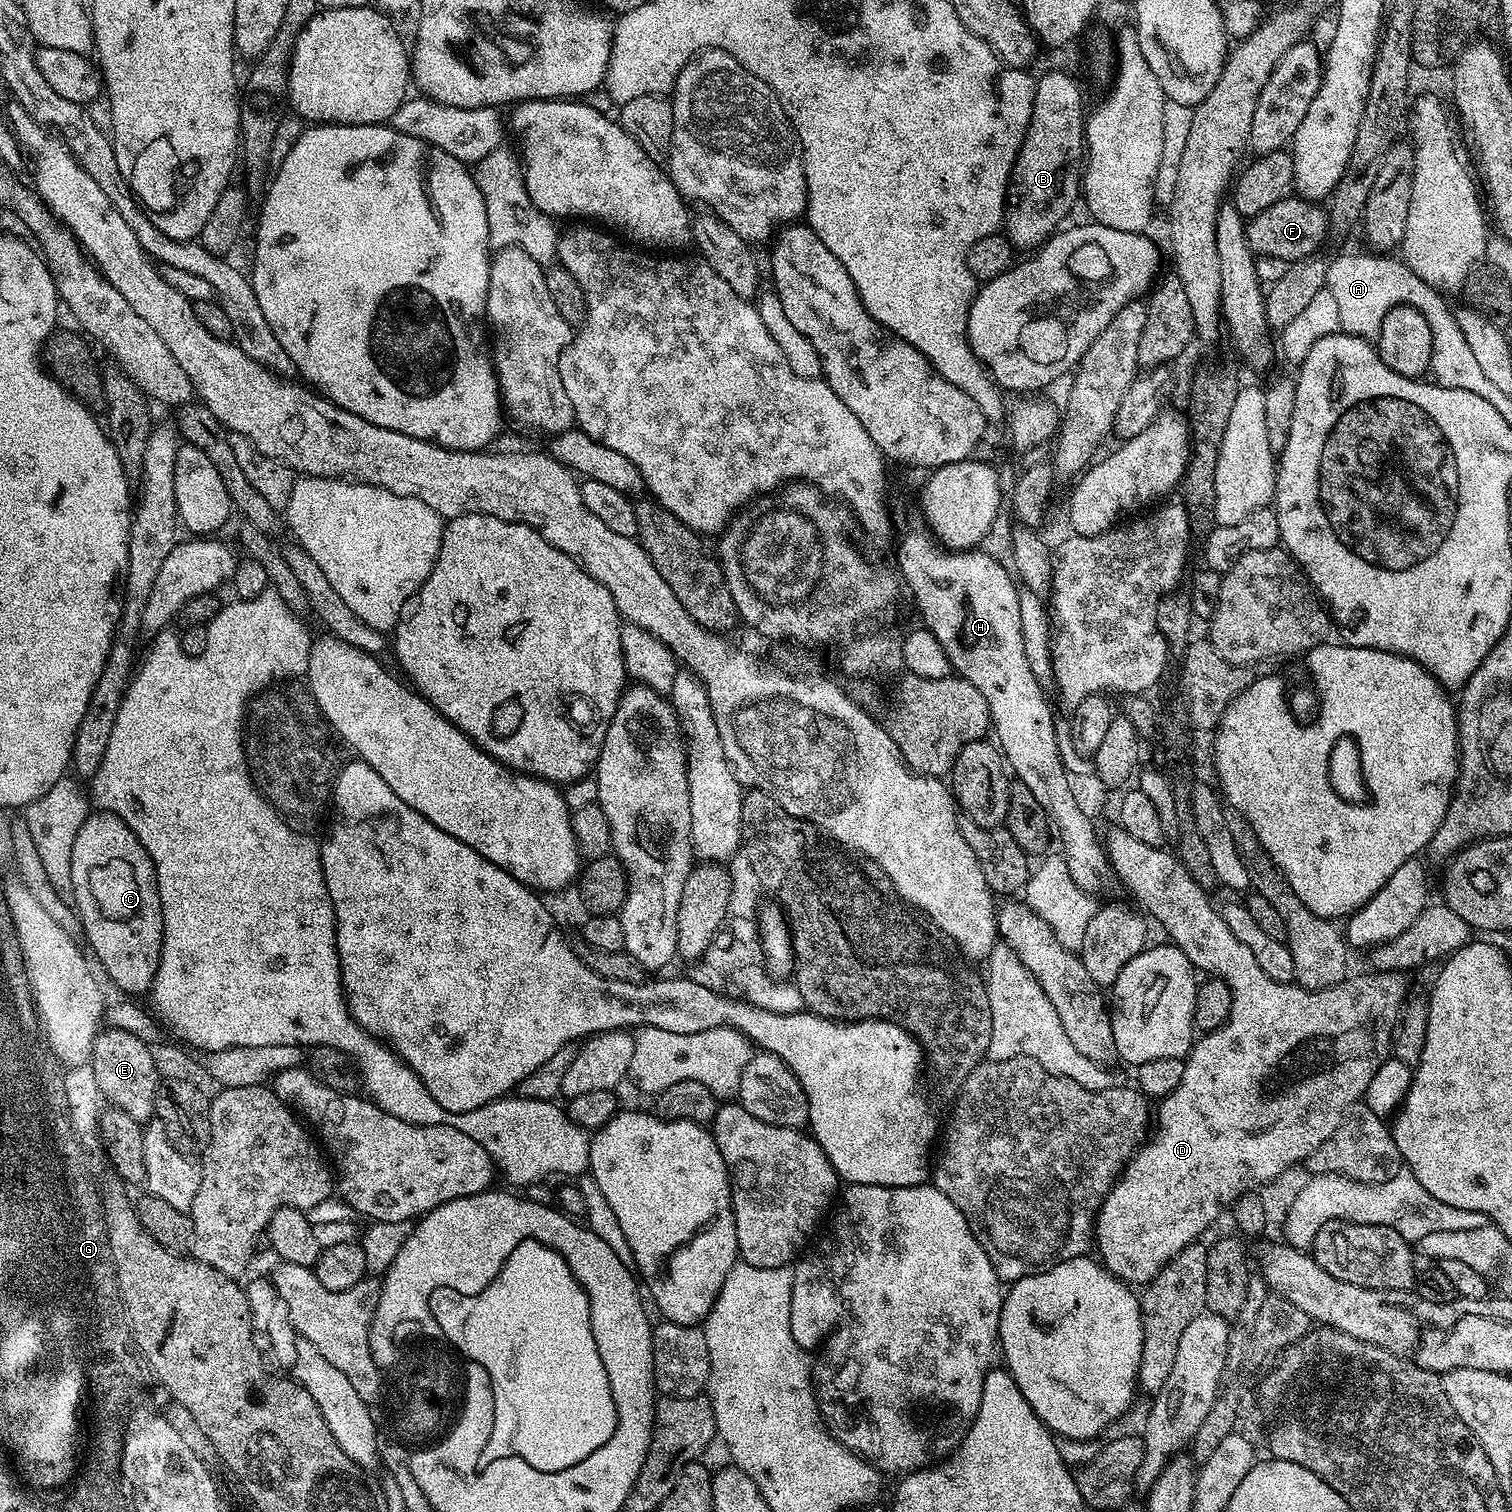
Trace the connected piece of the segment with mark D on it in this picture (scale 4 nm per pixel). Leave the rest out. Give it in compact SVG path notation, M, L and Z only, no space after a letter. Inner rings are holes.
M1113 826L1109 830L1108 842L1106 840L1106 853L1113 873L1117 877L1120 875L1120 880L1128 887L1129 894L1141 904L1139 907L1149 917L1152 915L1160 923L1161 930L1168 935L1165 937L1175 944L1178 950L1182 950L1182 954L1186 954L1186 958L1190 958L1193 968L1207 974L1209 977L1226 981L1232 991L1232 1009L1228 1015L1228 1020L1222 1027L1217 1028L1214 1032L1201 1035L1193 1043L1192 1051L1188 1053L1184 1060L1182 1082L1171 1094L1159 1101L1160 1109L1157 1112L1155 1109L1154 1124L1157 1124L1160 1129L1153 1134L1152 1141L1150 1141L1150 1136L1147 1142L1141 1143L1140 1147L1133 1152L1132 1159L1124 1165L1124 1171L1120 1173L1116 1183L1109 1189L1107 1199L1100 1203L1100 1210L1096 1213L1094 1248L1095 1251L1100 1251L1100 1256L1098 1255L1099 1263L1107 1268L1111 1276L1118 1277L1129 1286L1137 1286L1136 1284L1140 1284L1139 1286L1148 1285L1159 1274L1161 1268L1167 1265L1169 1260L1173 1260L1187 1244L1197 1243L1203 1237L1200 1235L1223 1212L1225 1215L1237 1200L1247 1197L1251 1193L1248 1192L1251 1188L1278 1179L1287 1168L1292 1168L1295 1164L1303 1165L1308 1156L1314 1154L1314 1150L1318 1150L1318 1146L1322 1146L1322 1142L1326 1142L1326 1138L1330 1138L1330 1134L1334 1134L1334 1130L1338 1130L1338 1126L1348 1115L1352 1105L1363 1097L1364 1092L1370 1085L1370 1080L1378 1072L1378 1068L1382 1066L1385 1060L1389 1059L1390 1053L1393 1051L1393 1033L1398 1027L1401 1009L1404 1008L1410 996L1408 984L1404 981L1405 977L1399 972L1373 971L1372 976L1355 976L1355 974L1352 974L1341 980L1339 984L1329 988L1319 988L1313 992L1308 988L1301 988L1295 982L1291 984L1274 982L1274 978L1270 978L1270 974L1265 974L1262 966L1258 966L1258 958L1254 958L1250 946L1246 946L1246 942L1238 942L1238 938L1234 938L1230 926L1226 926L1226 922L1222 918L1220 908L1217 905L1212 905L1212 900L1208 897L1211 895L1202 886L1198 886L1198 882L1194 882L1194 878L1190 878L1190 870L1186 870L1186 866L1182 866L1182 862L1176 857L1175 851L1168 849L1167 852L1166 849L1167 847L1164 846L1159 848L1146 846L1146 842L1138 842L1138 838L1126 834L1126 830L1119 826ZM1120 1195L1129 1196L1130 1199L1137 1200L1142 1207L1148 1209L1145 1212L1136 1212L1133 1216L1128 1212L1116 1212L1116 1208L1111 1202L1118 1199Z

